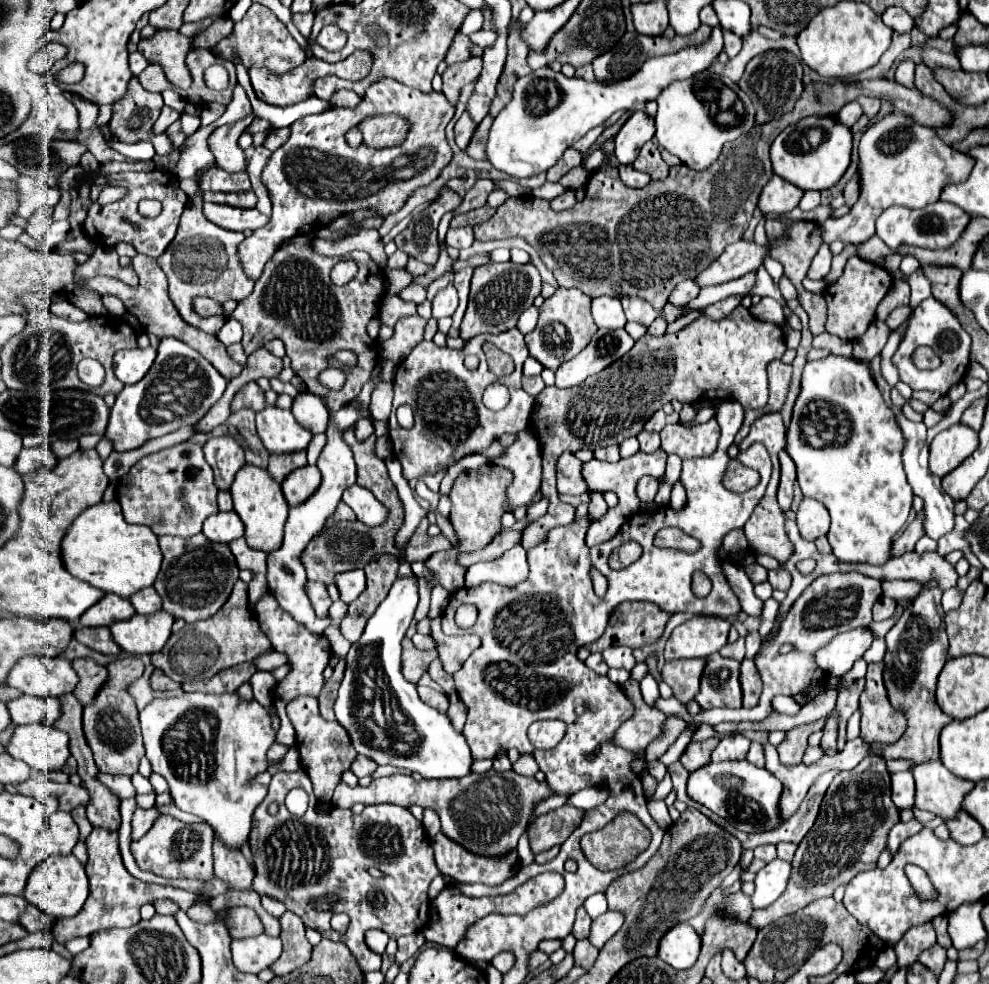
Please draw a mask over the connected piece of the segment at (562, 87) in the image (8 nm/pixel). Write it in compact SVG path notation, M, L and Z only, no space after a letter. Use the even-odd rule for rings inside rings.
M717 26L713 28L711 38L707 38L699 46L689 46L667 56L651 58L643 64L639 72L635 72L635 76L627 80L619 80L619 84L585 82L577 76L565 78L561 72L553 72L551 68L541 68L539 72L531 72L517 80L511 102L493 120L487 148L485 148L487 160L493 164L493 168L515 178L527 178L545 172L585 132L603 124L615 110L643 108L645 102L655 100L661 88L667 88L671 82L685 80L697 72L707 70L713 64L713 60L717 60L721 50L723 50L723 34L719 32ZM551 82L555 86L555 96L557 96L555 104L559 106L549 110L545 104L551 94Z

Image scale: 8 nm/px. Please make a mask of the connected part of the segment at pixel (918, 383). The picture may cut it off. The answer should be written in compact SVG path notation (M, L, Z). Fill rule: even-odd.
M935 298L923 300L909 316L907 330L899 342L899 348L893 356L893 364L899 368L899 376L905 384L909 384L913 390L929 390L937 394L947 394L953 384L957 384L965 374L969 366L969 346L971 338L969 334L961 328L959 320L951 314L949 308L941 306ZM919 346L929 346L935 350L935 354L941 358L941 366L933 370L919 370L911 356Z

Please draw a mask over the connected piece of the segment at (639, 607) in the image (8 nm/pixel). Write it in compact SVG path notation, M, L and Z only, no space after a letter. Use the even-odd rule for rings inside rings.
M623 602L611 612L599 644L589 644L589 652L603 652L609 646L649 646L661 638L669 618L651 602Z

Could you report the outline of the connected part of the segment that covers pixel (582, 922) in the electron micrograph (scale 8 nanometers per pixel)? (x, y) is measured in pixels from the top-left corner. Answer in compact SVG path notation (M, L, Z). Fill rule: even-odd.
M579 908L577 912L577 920L575 920L575 926L573 926L573 935L576 939L589 938L589 932L591 932L591 918L587 916L585 908Z

